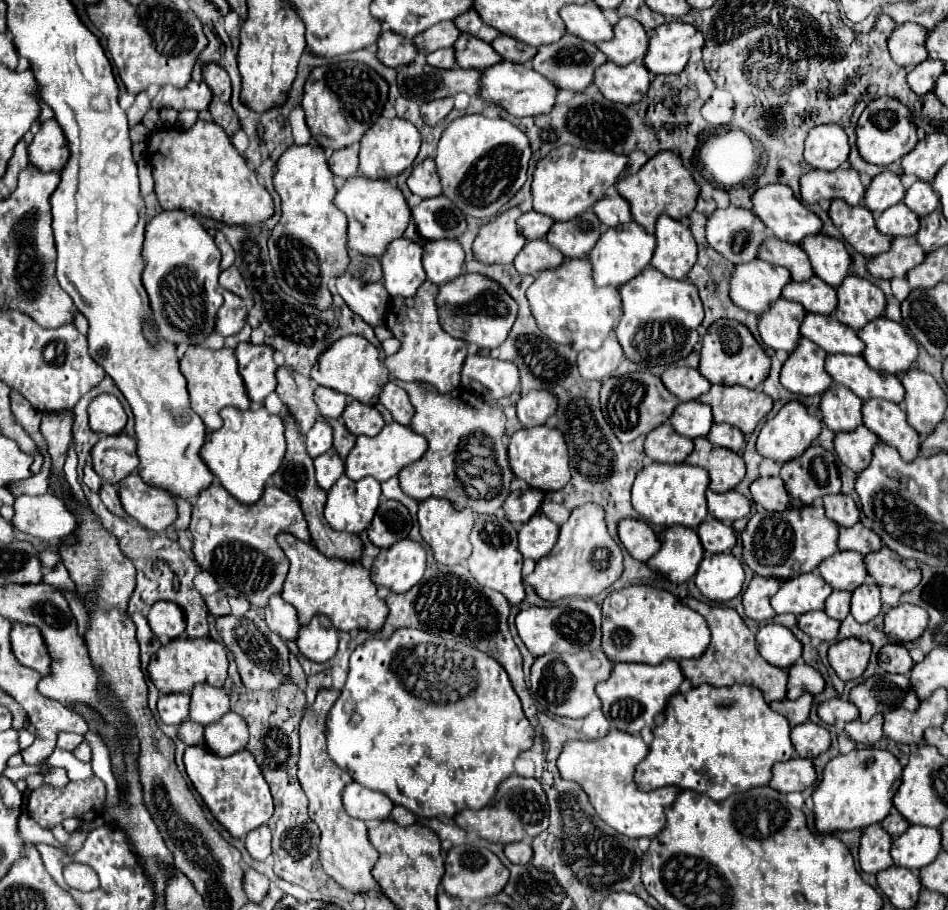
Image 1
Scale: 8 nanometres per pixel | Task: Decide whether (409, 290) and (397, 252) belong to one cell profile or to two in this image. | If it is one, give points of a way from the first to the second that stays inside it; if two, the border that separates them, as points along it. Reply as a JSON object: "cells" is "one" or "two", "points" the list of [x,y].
{"cells":"one","points":[[407,289]]}

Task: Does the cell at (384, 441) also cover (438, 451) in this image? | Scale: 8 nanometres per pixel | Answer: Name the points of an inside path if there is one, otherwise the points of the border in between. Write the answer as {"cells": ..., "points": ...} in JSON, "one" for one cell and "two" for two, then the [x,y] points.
{"cells":"two","points":[[398,477],[399,472],[405,466],[422,458],[428,448],[425,436],[417,434],[410,426]]}

